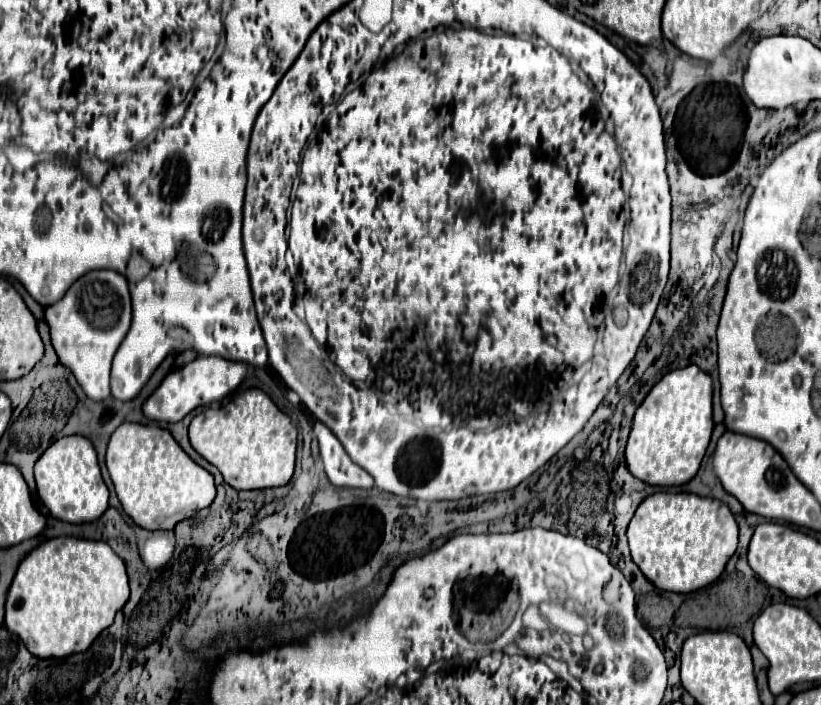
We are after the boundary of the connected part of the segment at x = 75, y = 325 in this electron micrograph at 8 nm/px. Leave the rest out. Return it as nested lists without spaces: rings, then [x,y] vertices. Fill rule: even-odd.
[[[90,271],[80,277],[68,293],[54,305],[46,307],[46,323],[50,327],[52,345],[58,359],[68,367],[84,393],[92,401],[110,397],[110,365],[112,357],[126,337],[132,321],[132,305],[128,281],[116,271]]]

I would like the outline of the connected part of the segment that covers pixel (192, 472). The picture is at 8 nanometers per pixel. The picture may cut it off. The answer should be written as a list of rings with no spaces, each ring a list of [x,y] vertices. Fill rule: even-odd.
[[[122,423],[110,437],[106,467],[124,511],[150,531],[174,529],[178,521],[208,507],[216,497],[214,477],[190,459],[168,429]]]

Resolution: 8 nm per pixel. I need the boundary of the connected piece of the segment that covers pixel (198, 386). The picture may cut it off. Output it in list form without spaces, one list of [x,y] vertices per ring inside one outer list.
[[[214,355],[196,357],[192,363],[168,373],[166,379],[160,383],[160,387],[146,399],[142,411],[152,421],[176,423],[184,415],[188,415],[192,409],[196,409],[200,405],[210,405],[210,403],[220,401],[226,395],[230,395],[242,383],[244,377],[246,377],[246,363],[226,361],[226,359],[214,357]]]

